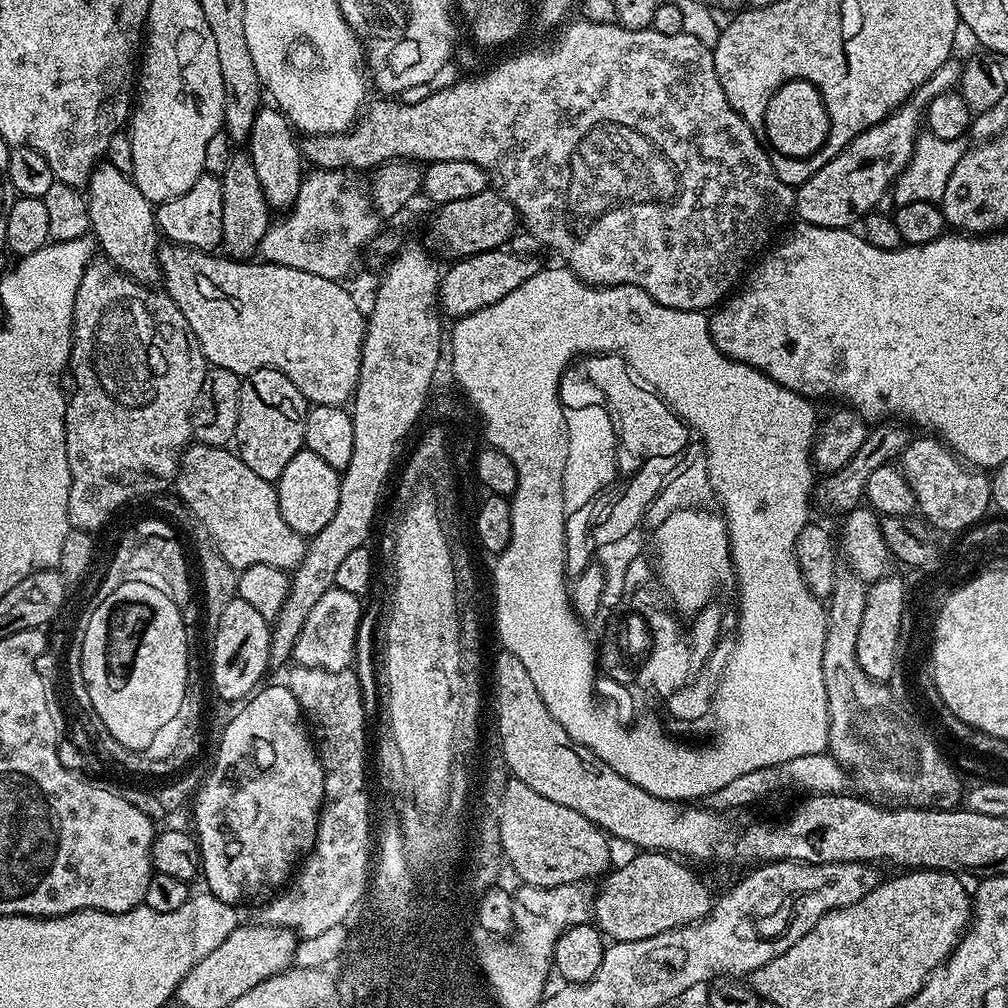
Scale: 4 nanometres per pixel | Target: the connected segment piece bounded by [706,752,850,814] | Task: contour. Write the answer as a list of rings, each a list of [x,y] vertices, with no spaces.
[[[828,752],[806,754],[802,758],[790,758],[781,764],[750,770],[750,774],[742,774],[739,778],[734,778],[734,782],[722,786],[722,790],[714,790],[714,794],[706,798],[706,804],[713,812],[724,814],[732,810],[728,808],[744,808],[747,804],[756,803],[760,796],[768,796],[779,788],[790,787],[791,784],[805,788],[805,793],[808,794],[840,794],[847,789],[844,787],[850,784],[850,776]]]

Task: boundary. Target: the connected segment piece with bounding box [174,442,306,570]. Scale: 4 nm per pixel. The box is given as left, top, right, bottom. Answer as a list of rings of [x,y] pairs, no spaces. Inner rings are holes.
[[[199,442],[189,443],[180,458],[174,492],[204,523],[205,530],[209,532],[205,533],[219,545],[222,558],[226,558],[231,568],[243,570],[269,564],[275,568],[295,570],[302,562],[306,549],[305,537],[286,526],[275,483],[258,478],[258,474],[254,474],[254,470],[250,470],[250,466],[246,466],[235,451]]]

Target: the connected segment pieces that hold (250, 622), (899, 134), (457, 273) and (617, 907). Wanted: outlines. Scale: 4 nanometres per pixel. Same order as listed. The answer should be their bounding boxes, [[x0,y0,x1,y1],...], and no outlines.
[[210,598,272,702],[795,58,961,229],[440,248,542,318],[592,851,714,942]]

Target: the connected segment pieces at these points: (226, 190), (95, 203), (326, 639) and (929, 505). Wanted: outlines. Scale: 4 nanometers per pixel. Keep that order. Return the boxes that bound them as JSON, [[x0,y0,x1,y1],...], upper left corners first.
[[220,151,270,260],[86,162,162,286],[292,587,362,672],[902,439,993,534]]

